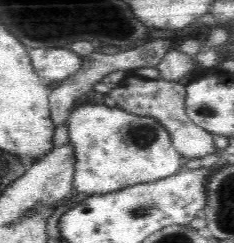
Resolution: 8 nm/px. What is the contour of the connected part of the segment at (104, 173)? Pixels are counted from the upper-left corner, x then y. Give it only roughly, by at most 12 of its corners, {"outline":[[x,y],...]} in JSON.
{"outline":[[111,102],[67,128],[77,193],[184,169],[168,130]]}

